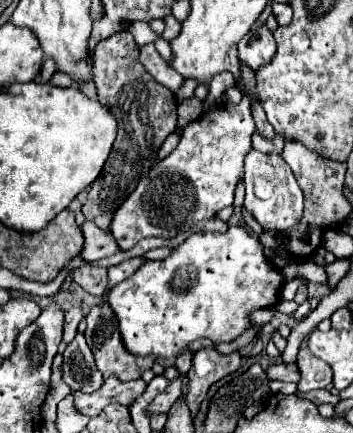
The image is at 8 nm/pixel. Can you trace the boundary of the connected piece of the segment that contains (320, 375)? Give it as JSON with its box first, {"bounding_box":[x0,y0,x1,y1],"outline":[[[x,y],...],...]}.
{"bounding_box":[296,347,332,391],"outline":[[[302,347],[298,353],[298,361],[296,361],[298,369],[300,369],[300,383],[298,383],[298,391],[312,391],[318,387],[326,387],[328,385],[328,377],[332,377],[332,369],[328,367],[328,363],[324,363],[322,359],[316,359],[308,347]]]}

